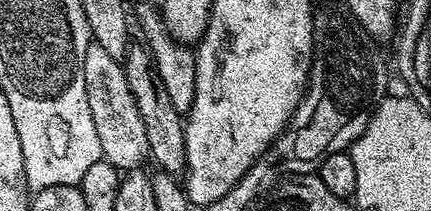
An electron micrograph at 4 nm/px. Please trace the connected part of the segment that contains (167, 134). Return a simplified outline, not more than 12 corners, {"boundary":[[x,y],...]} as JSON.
{"boundary":[[143,46],[122,60],[148,155],[184,167],[184,124]]}

